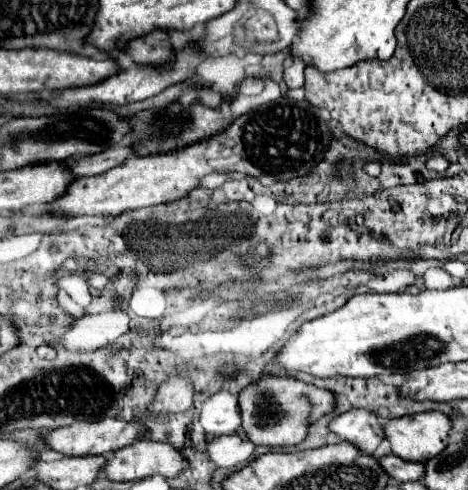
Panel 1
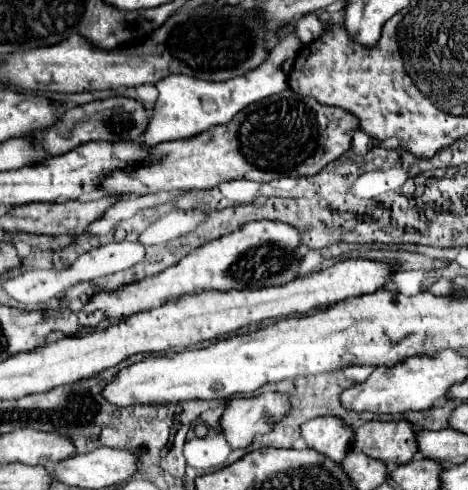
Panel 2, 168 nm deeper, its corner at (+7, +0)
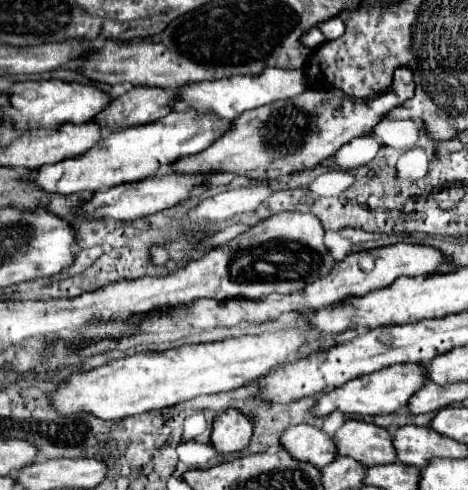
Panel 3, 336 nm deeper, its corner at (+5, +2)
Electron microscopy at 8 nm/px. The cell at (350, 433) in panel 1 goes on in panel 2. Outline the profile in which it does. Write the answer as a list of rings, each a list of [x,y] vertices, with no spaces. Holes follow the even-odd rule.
[[[316,417],[302,425],[302,437],[308,441],[308,447],[340,463],[350,451],[352,427],[344,419]]]

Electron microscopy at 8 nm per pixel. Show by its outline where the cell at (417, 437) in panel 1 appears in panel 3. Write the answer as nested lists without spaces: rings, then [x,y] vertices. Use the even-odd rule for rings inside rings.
[[[346,421],[334,435],[332,435],[338,455],[352,457],[366,467],[394,463],[396,453],[392,445],[392,435],[372,423],[364,421]]]

